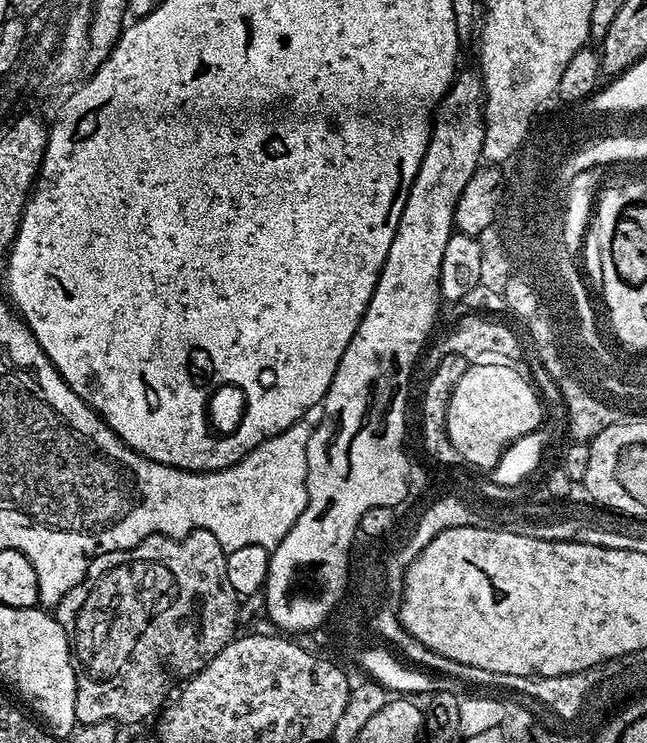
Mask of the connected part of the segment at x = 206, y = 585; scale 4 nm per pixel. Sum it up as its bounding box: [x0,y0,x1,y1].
[54,528,242,726]

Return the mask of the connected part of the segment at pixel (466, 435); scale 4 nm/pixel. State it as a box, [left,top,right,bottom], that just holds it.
[446,365,542,470]

